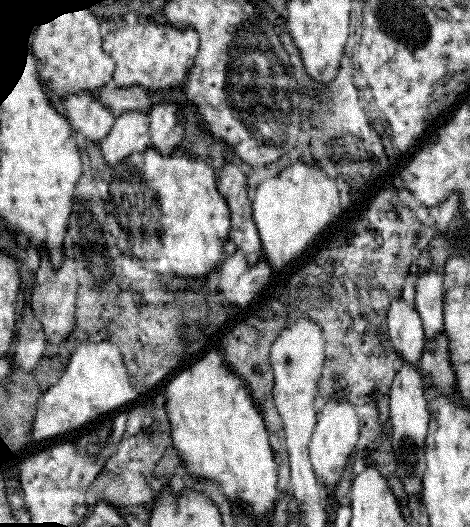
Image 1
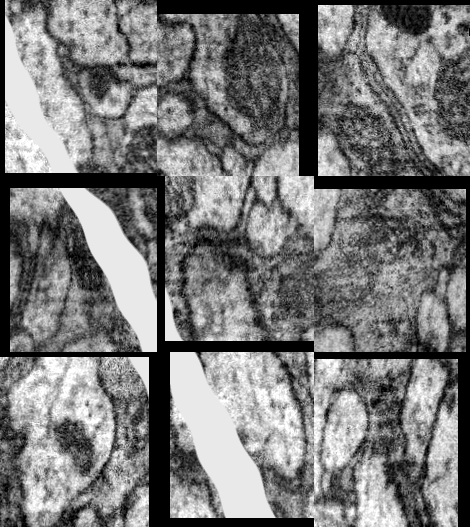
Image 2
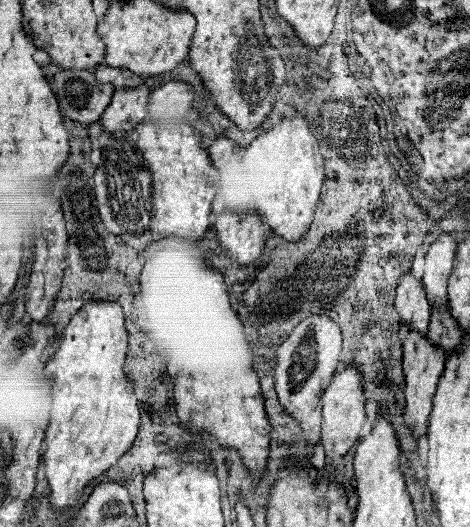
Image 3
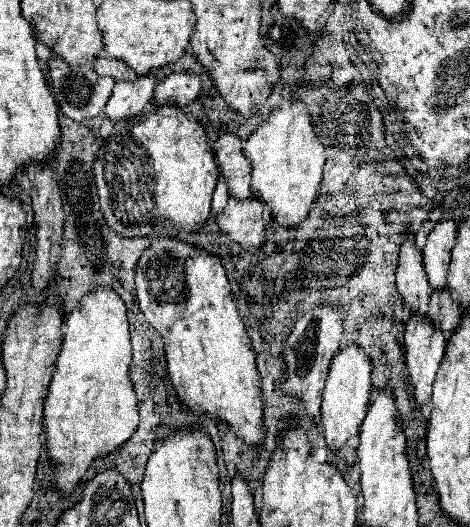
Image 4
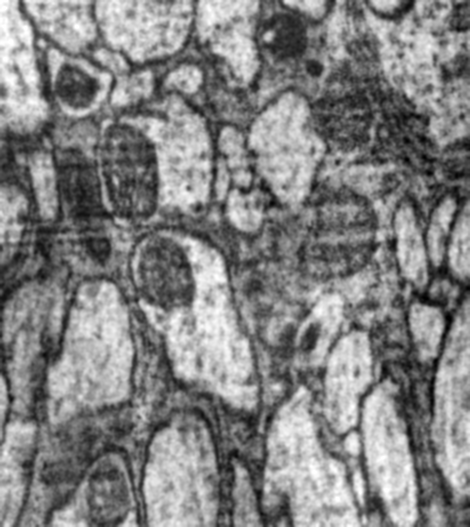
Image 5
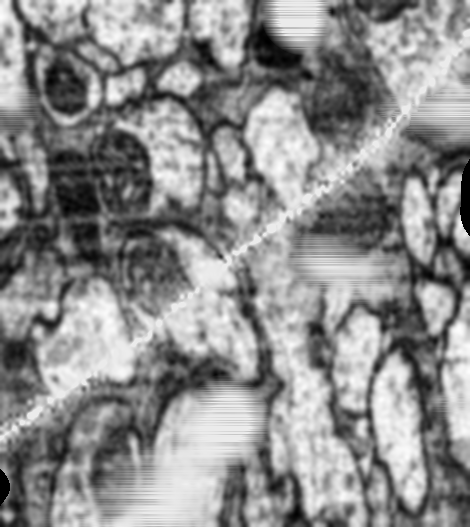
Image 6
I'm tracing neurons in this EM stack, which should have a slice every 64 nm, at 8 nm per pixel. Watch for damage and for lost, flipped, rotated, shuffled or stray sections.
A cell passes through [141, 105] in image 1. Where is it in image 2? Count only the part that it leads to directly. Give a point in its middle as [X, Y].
[141, 76]

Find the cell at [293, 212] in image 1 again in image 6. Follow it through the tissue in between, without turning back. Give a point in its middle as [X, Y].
[282, 144]

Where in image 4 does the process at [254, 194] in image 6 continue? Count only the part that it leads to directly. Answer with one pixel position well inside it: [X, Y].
[244, 222]

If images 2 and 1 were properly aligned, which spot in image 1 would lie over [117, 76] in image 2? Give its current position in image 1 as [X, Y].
[100, 91]

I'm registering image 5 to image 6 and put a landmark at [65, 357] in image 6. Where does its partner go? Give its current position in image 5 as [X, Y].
[71, 349]

